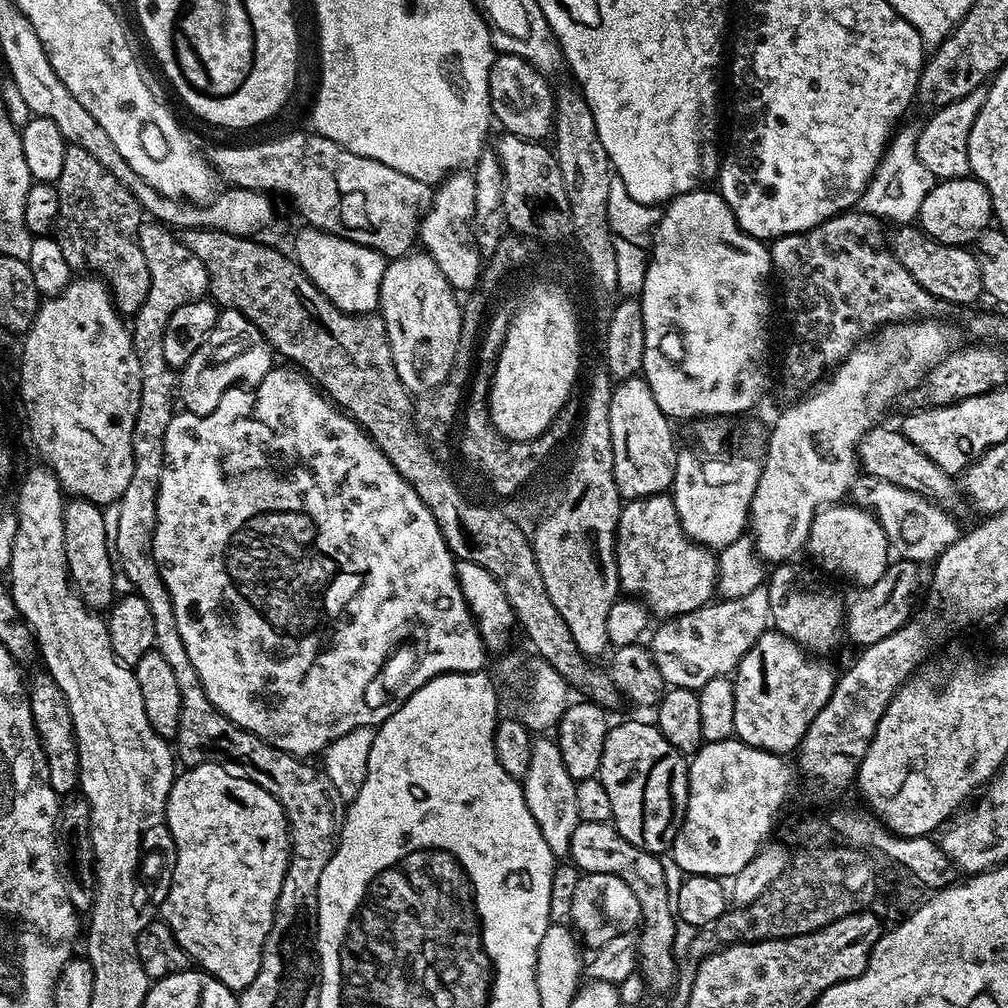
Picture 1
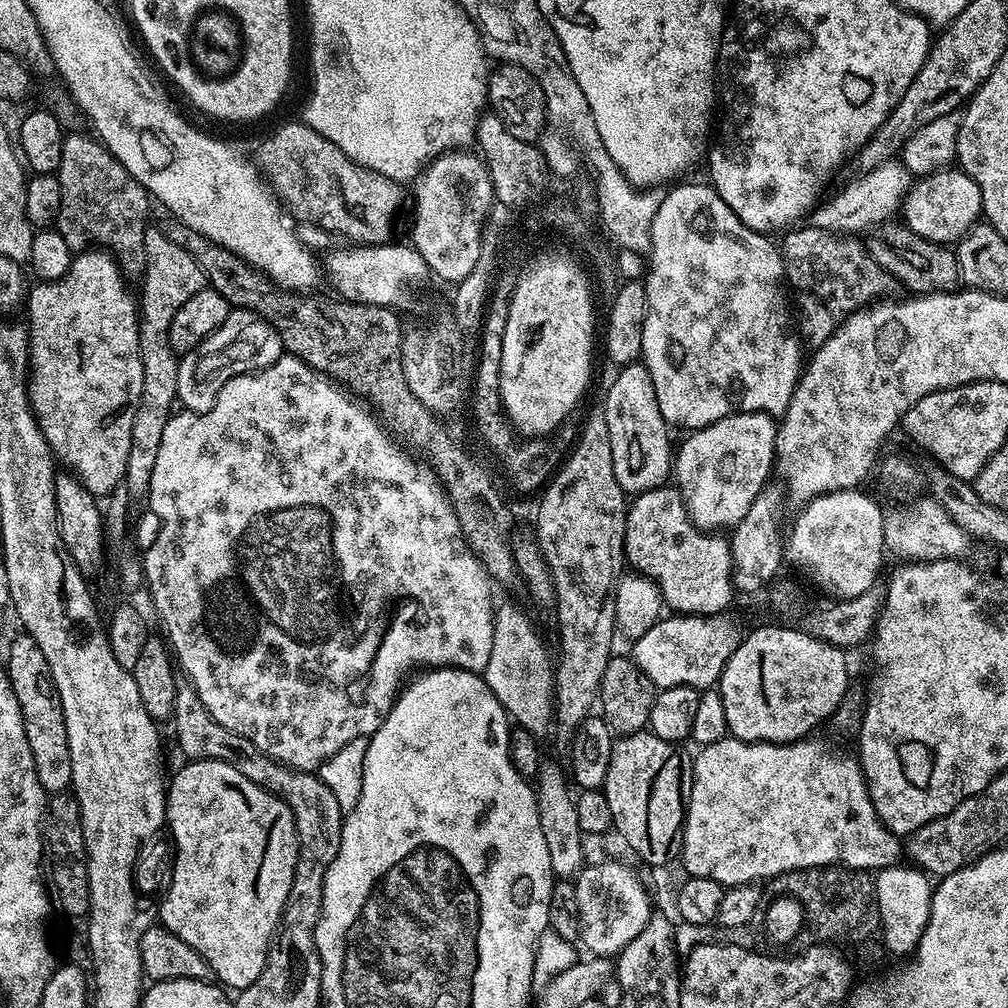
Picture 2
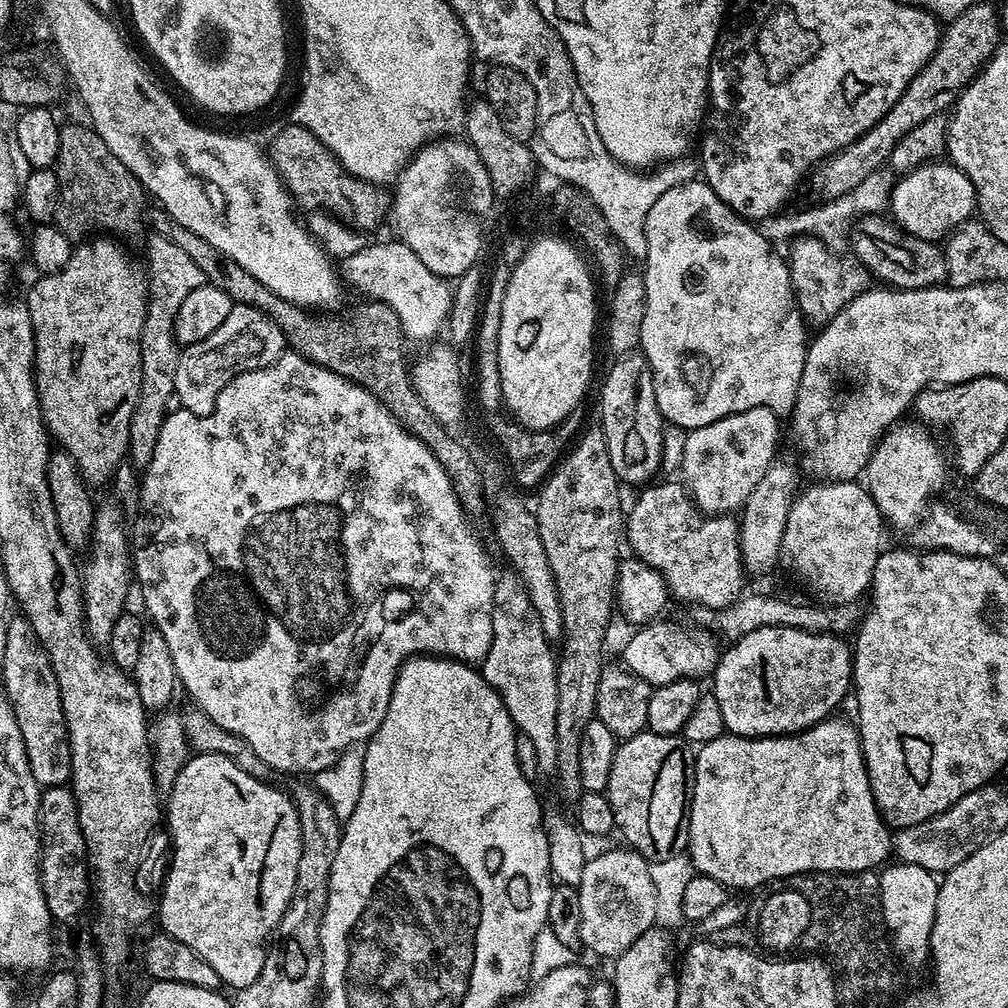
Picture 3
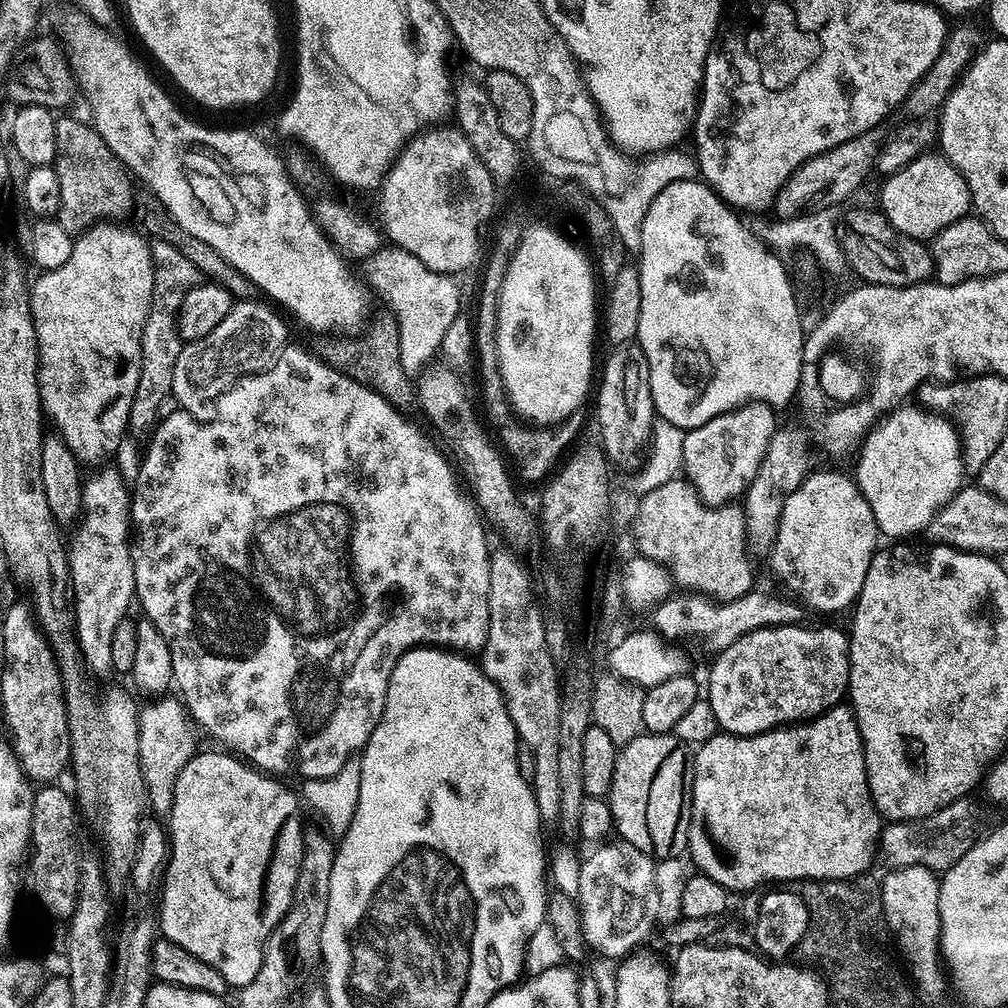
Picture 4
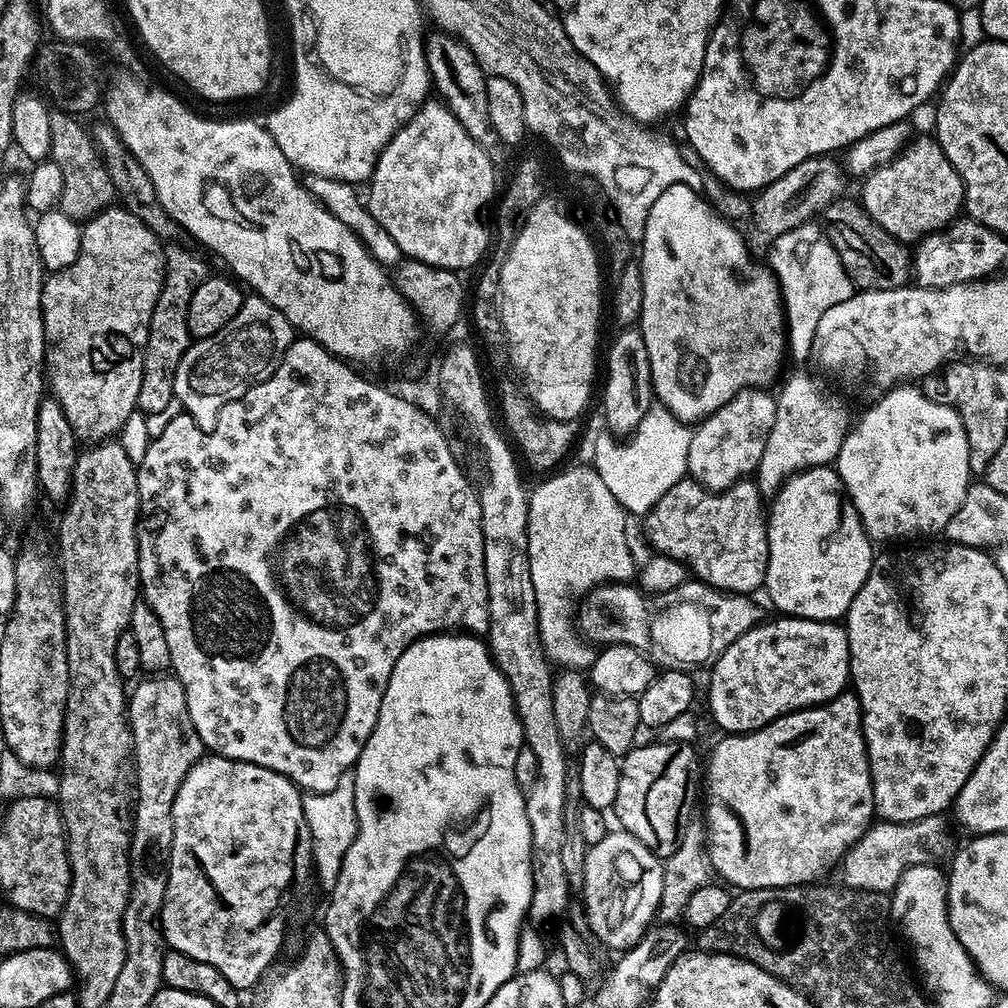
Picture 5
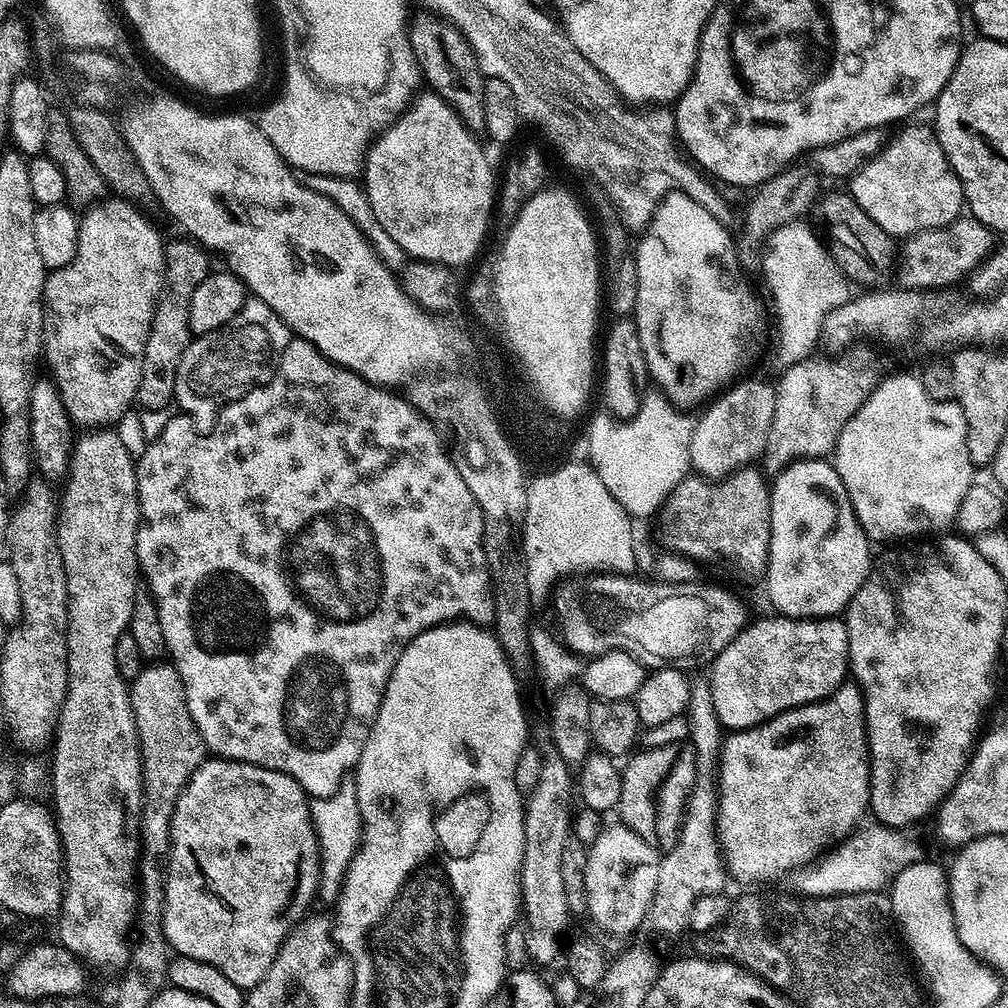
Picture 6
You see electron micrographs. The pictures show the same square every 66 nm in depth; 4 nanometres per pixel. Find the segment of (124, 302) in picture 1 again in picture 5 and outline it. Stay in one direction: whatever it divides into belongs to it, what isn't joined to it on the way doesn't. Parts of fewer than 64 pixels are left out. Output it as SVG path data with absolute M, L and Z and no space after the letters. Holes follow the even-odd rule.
M63 110L50 111L50 159L62 166L63 189L59 211L77 222L87 222L103 212L117 199L116 187L96 152L91 135L79 124L73 113Z

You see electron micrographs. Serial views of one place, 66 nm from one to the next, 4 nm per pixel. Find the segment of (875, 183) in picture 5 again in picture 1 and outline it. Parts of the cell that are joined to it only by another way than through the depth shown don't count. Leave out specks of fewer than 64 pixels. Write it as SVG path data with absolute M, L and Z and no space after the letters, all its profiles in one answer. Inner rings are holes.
M942 180L933 183L931 190L922 198L918 227L939 244L972 246L989 231L993 220L992 199L980 180Z

